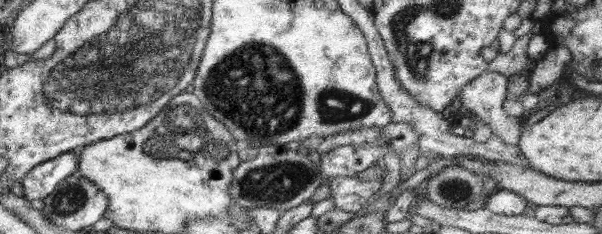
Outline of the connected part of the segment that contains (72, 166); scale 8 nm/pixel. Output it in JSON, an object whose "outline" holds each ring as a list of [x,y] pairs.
{"outline":[[[80,150],[63,153],[63,155],[33,167],[33,171],[29,171],[29,174],[21,179],[24,197],[30,202],[47,197],[59,182],[79,171],[79,154]]]}

